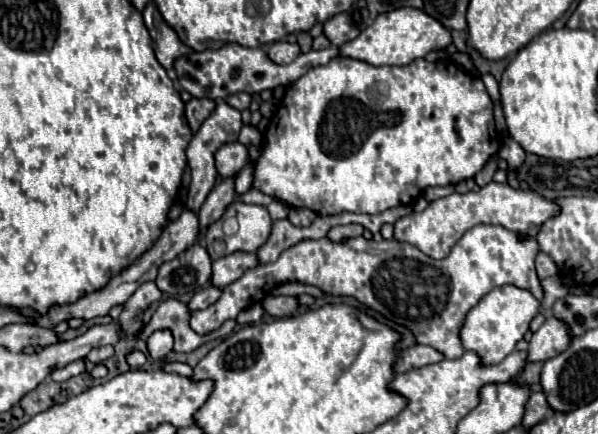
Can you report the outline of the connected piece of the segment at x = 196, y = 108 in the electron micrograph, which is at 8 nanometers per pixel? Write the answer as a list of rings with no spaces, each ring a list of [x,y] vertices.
[[[191,98],[185,104],[185,116],[189,120],[189,126],[193,132],[199,130],[199,126],[209,118],[209,114],[215,110],[215,100],[211,98]]]

